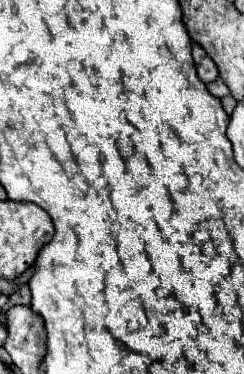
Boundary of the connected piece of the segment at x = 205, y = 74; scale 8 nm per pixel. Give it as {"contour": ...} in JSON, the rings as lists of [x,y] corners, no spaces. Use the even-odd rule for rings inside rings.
{"contour":[[[192,43],[192,57],[194,57],[194,63],[196,63],[196,71],[198,71],[198,77],[204,81],[204,83],[210,83],[218,77],[218,71],[216,71],[216,65],[212,63],[212,59],[202,51],[202,47],[196,47],[196,43]]]}

